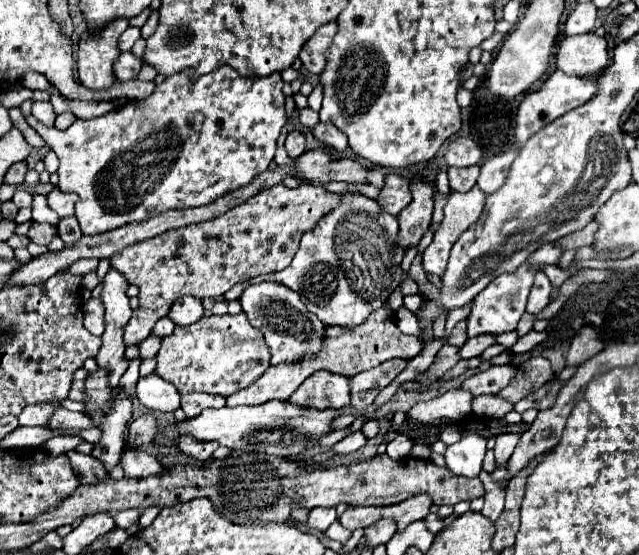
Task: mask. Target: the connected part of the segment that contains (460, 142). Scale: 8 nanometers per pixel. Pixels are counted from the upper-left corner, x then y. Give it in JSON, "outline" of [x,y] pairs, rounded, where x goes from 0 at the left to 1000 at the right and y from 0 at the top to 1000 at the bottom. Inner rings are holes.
{"outline":[[[714,249],[701,259],[695,274],[695,288],[701,299],[736,299],[748,295],[754,285],[754,270],[739,249]]]}

